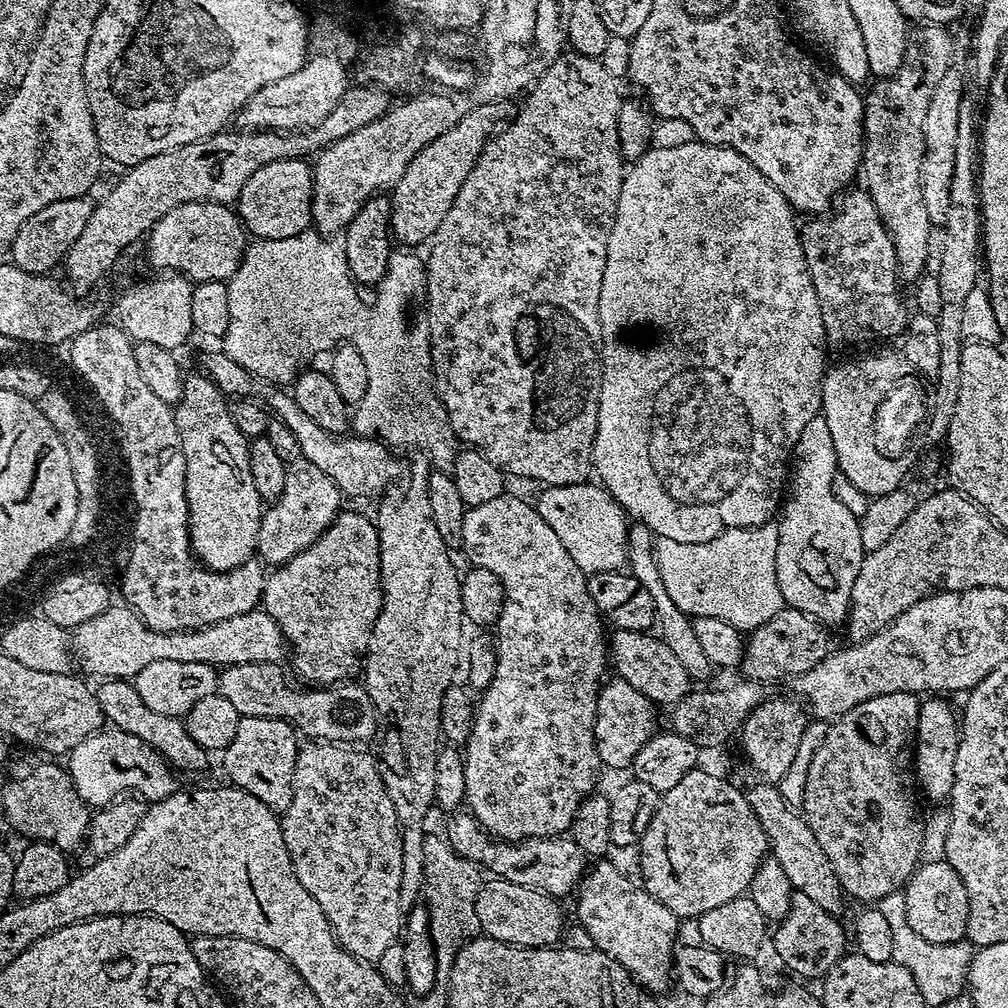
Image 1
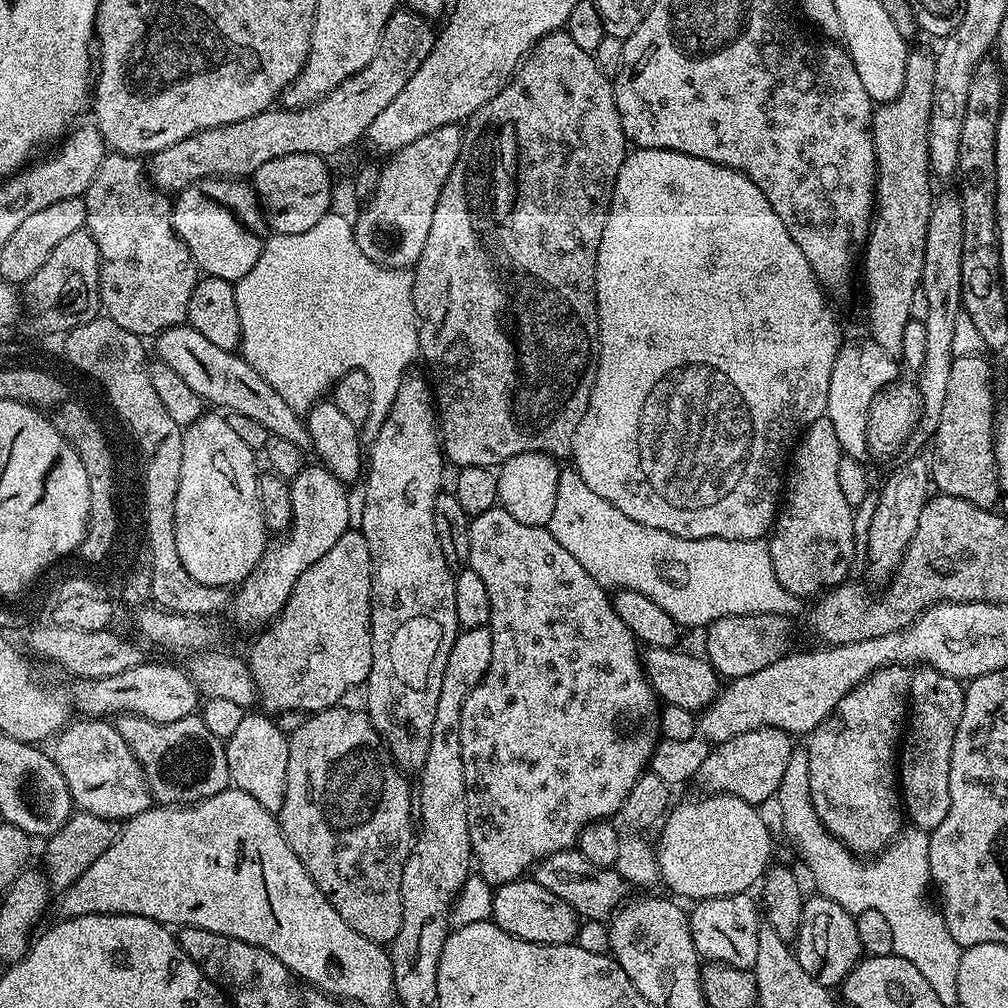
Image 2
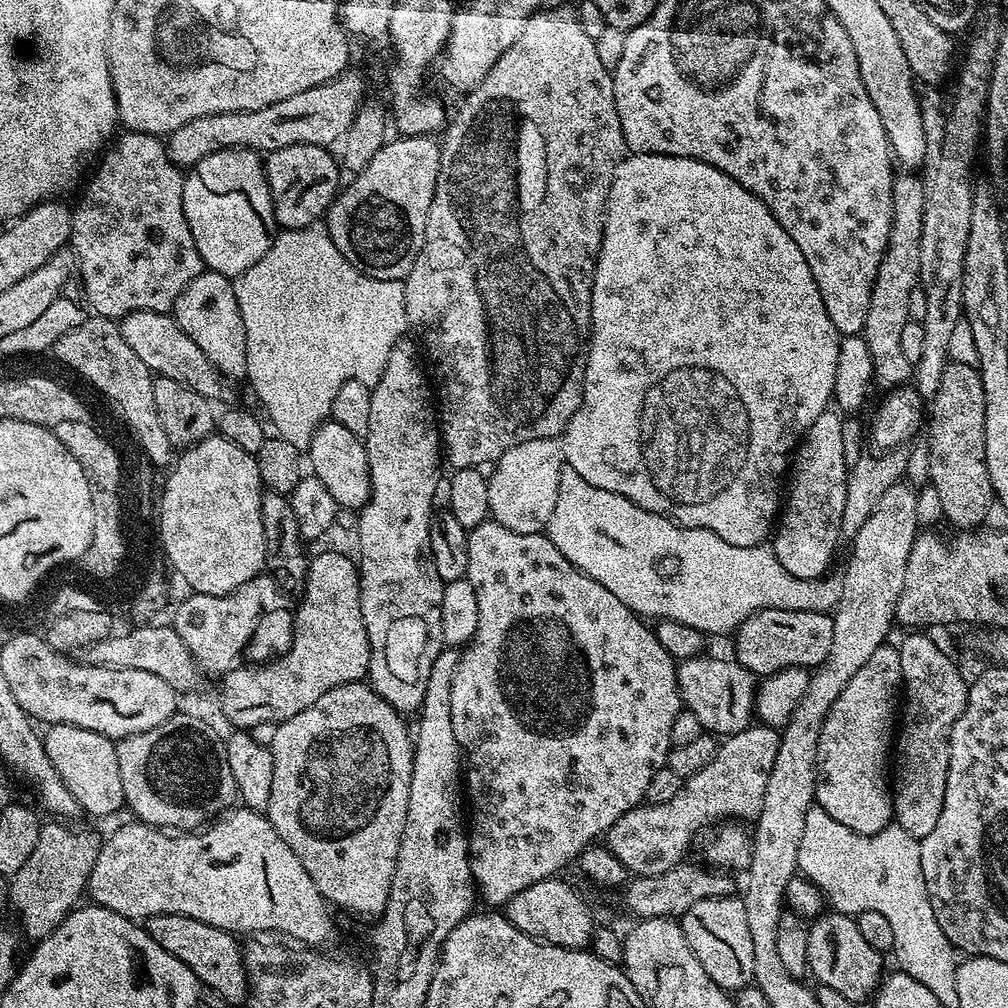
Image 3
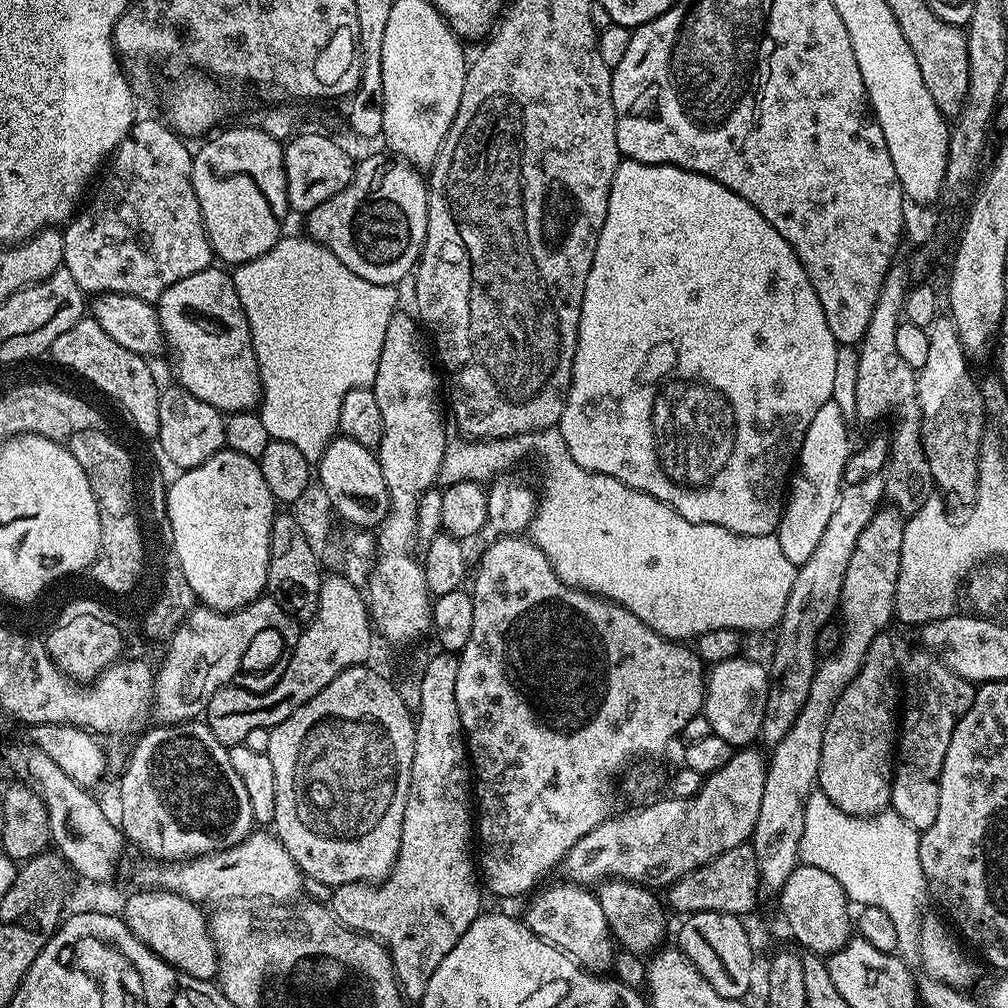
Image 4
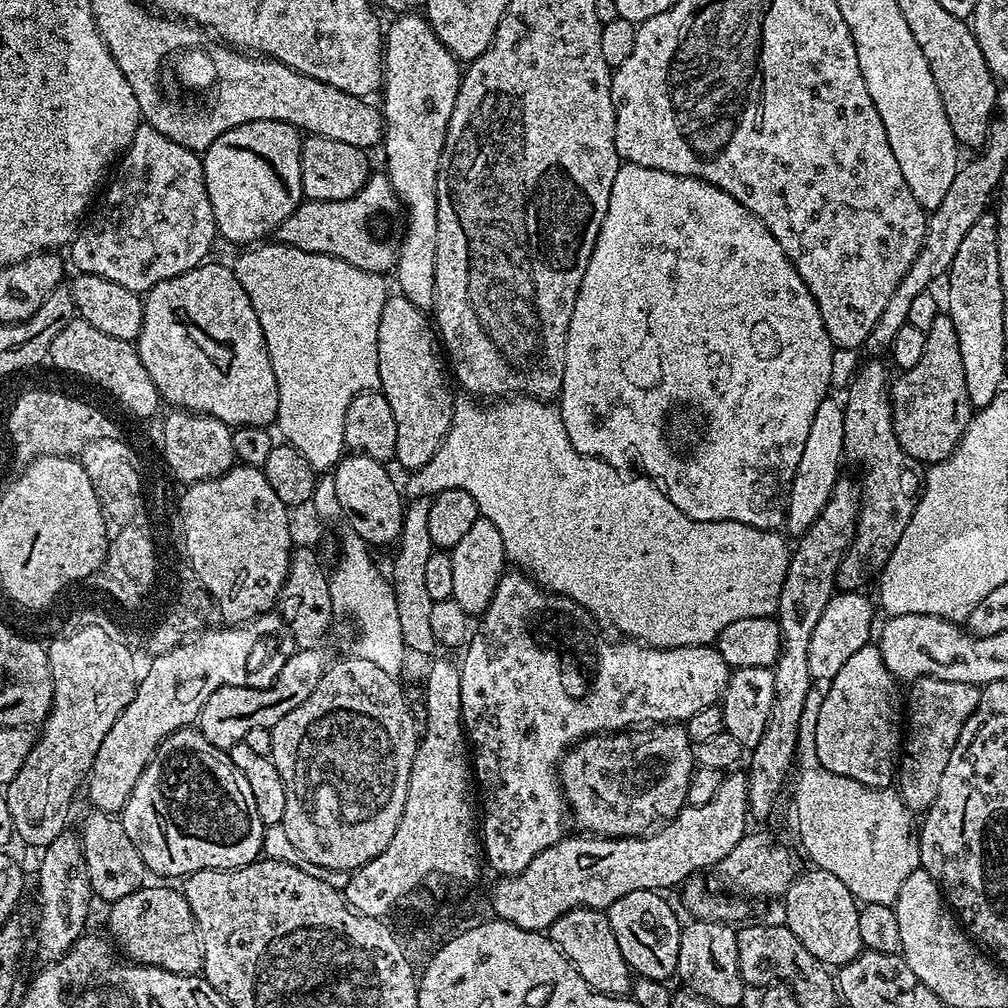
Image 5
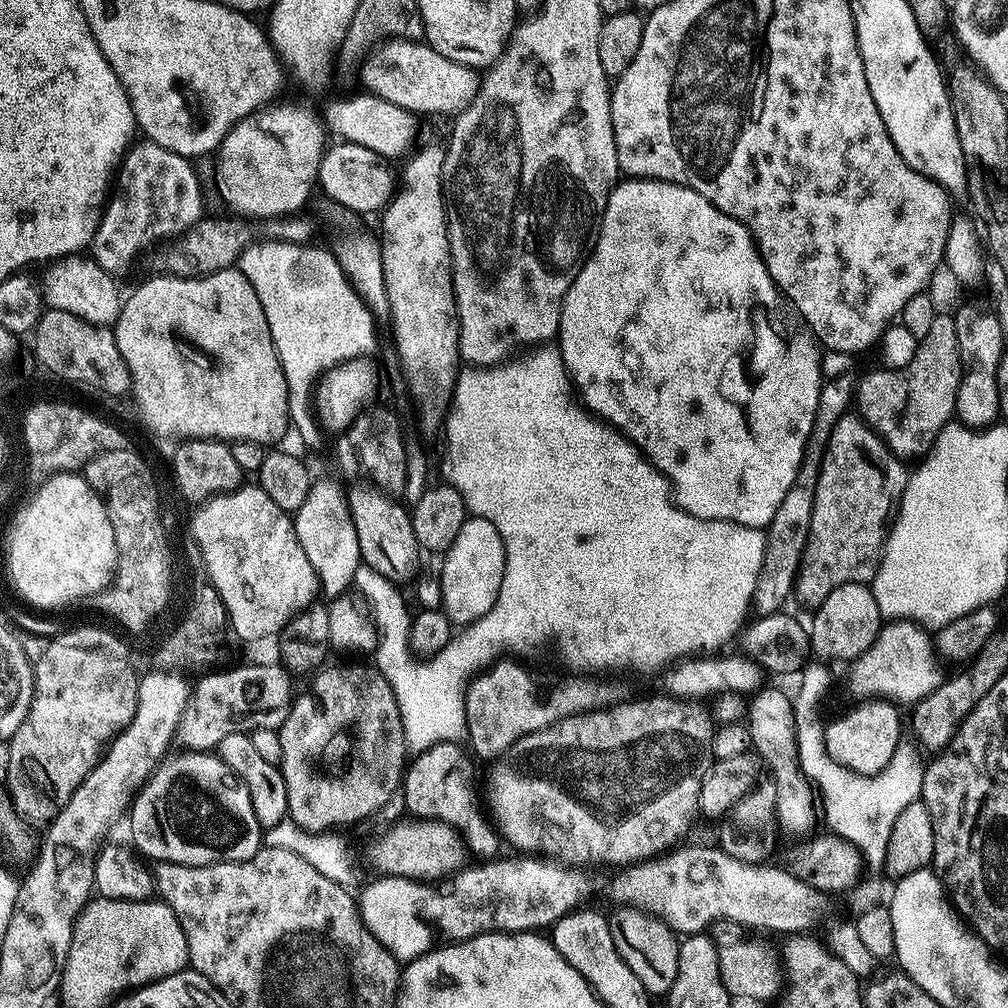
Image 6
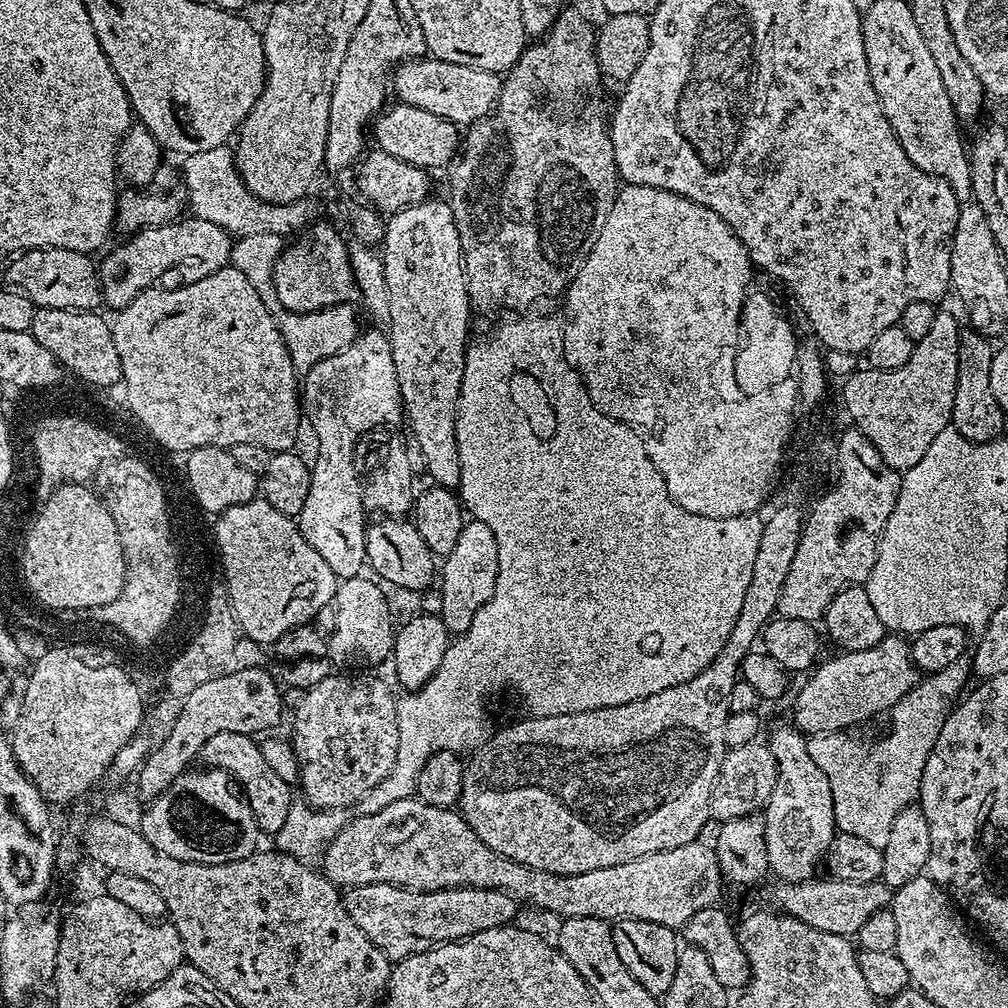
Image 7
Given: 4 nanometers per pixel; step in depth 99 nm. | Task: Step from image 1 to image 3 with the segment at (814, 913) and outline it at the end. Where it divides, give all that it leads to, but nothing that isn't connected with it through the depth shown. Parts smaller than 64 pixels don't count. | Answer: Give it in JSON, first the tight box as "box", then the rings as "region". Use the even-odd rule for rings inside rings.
{"box":[808,910,885,1006],"region":[[[835,910],[829,911],[829,916],[820,914],[808,924],[808,970],[811,979],[816,979],[817,985],[825,984],[830,990],[838,990],[838,994],[850,998],[858,1006],[871,1001],[876,995],[880,981],[885,975],[885,957],[874,946],[869,946],[866,938],[858,931],[855,919]]]}

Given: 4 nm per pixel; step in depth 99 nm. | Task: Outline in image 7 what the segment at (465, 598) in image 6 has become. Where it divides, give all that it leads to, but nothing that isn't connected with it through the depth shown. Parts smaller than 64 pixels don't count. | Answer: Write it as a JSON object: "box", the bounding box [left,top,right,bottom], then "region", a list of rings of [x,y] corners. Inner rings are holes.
{"box":[438,519,497,635],"region":[[[471,519],[459,535],[458,543],[443,559],[438,587],[442,593],[440,619],[451,635],[463,635],[472,625],[474,614],[493,596],[497,584],[497,540],[485,523]]]}

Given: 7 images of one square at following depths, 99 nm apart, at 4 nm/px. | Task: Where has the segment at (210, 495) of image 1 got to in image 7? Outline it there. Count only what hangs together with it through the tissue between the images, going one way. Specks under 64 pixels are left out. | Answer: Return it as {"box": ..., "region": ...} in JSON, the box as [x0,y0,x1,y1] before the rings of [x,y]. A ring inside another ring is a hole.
{"box":[216,498,338,645],"region":[[[257,498],[242,506],[230,506],[225,512],[219,513],[216,521],[216,544],[220,547],[218,556],[222,561],[222,576],[225,581],[228,579],[226,595],[240,631],[255,644],[275,645],[282,634],[315,621],[320,609],[333,603],[338,578],[334,570],[326,566],[322,554],[318,554],[318,550],[314,550],[314,546],[306,542],[306,538],[300,533],[299,523],[293,517],[274,510],[263,498]]]}

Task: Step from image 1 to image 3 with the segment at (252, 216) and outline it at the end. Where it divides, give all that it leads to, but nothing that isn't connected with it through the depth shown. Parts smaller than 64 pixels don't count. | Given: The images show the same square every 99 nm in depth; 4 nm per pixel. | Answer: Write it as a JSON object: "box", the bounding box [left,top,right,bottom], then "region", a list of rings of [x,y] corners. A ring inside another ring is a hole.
{"box":[264,144,341,229],"region":[[[295,144],[267,153],[264,173],[274,202],[274,214],[281,229],[308,228],[327,213],[341,191],[341,165],[323,144]]]}

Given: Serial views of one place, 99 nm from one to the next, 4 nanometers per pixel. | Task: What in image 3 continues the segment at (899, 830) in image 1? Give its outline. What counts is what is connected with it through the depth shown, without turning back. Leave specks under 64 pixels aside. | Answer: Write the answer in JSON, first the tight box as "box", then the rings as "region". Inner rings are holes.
{"box":[815,642,902,836],"region":[[[885,642],[846,682],[838,702],[830,706],[816,754],[815,803],[834,822],[842,822],[863,836],[878,834],[893,823],[890,791],[890,753],[898,728],[898,705],[902,700],[902,658],[895,643]]]}

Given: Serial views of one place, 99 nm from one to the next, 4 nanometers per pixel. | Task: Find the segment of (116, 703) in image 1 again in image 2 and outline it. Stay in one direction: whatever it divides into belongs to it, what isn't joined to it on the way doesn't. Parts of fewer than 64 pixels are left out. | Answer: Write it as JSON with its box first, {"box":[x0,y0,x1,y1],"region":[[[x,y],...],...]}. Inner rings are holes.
{"box":[114,714,229,806],"region":[[[120,714],[114,723],[118,734],[130,746],[140,763],[148,793],[160,806],[196,804],[229,787],[228,767],[222,740],[207,729],[199,715],[193,714],[178,722],[155,724],[145,716]]]}

